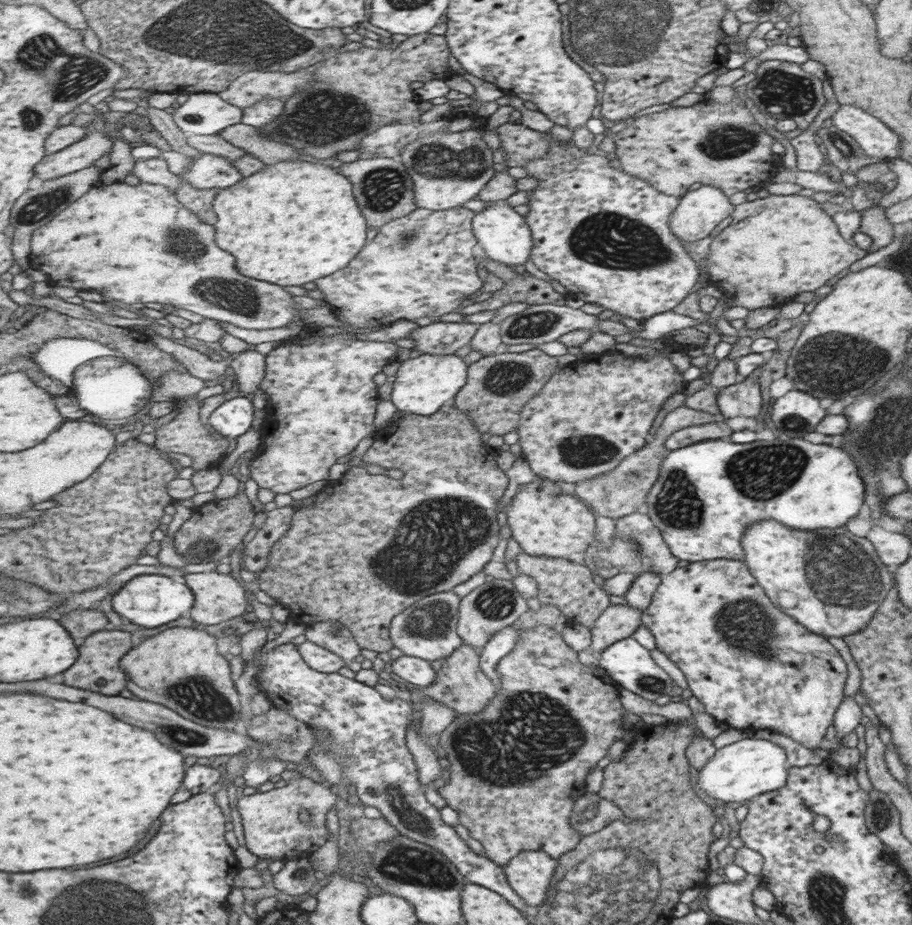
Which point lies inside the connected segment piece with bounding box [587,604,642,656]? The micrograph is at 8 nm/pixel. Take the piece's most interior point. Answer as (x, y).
(616, 622)

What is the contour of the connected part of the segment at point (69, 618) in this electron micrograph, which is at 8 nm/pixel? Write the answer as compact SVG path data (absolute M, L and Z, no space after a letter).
M95 607L64 612L61 618L63 626L73 634L77 646L81 646L87 636L91 636L97 630L103 630L109 624L107 616Z

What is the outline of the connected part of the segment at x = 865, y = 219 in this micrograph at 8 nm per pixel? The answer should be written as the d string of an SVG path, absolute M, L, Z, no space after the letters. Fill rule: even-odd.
M869 206L860 210L860 226L858 230L867 234L872 240L871 245L867 248L869 252L887 246L893 238L893 228L888 222L882 206Z

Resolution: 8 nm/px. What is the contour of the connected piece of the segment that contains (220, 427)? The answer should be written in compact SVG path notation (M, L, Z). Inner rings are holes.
M235 397L214 409L207 422L220 435L238 439L251 429L256 409L249 398Z

